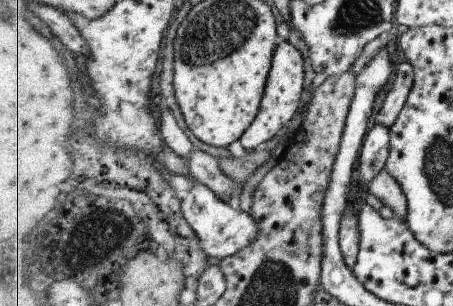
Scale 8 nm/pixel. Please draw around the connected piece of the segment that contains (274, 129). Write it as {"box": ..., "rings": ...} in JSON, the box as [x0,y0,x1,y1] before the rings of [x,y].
{"box":[240,39,305,148],"rings":[[[292,39],[282,40],[274,56],[274,64],[270,70],[270,78],[267,83],[264,100],[261,100],[261,109],[258,116],[255,117],[253,124],[247,129],[247,132],[240,138],[240,144],[245,148],[257,148],[259,144],[271,140],[279,134],[280,130],[287,127],[295,114],[301,109],[301,96],[305,90],[305,60],[299,48],[295,48]]]}

